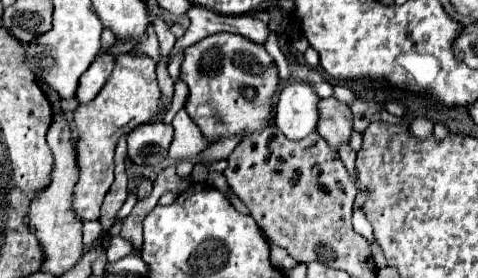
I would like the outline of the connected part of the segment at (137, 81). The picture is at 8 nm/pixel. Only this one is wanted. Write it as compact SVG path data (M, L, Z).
M119 55L113 73L109 75L97 97L85 105L79 105L73 113L77 129L75 157L79 167L79 181L73 189L71 211L77 219L99 219L99 207L105 193L113 183L113 151L121 135L127 135L135 125L145 123L155 111L159 111L159 85L155 77L157 63L147 55Z

